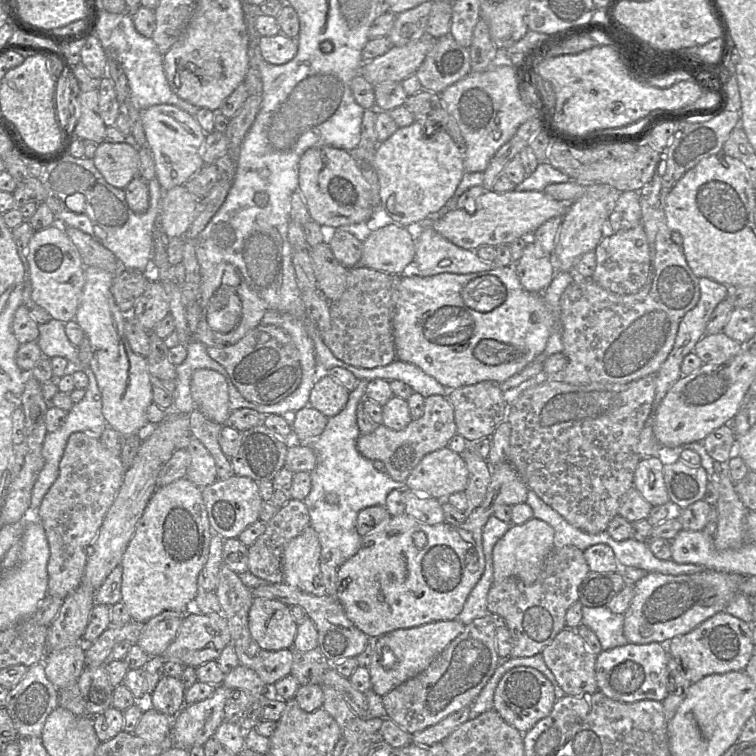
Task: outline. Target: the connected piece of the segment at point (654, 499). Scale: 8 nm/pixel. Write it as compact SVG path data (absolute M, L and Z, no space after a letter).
M656 456L642 458L634 473L634 487L652 506L670 503L664 482L663 466L661 460Z

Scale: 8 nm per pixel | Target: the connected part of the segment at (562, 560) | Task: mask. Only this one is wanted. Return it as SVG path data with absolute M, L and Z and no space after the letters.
M575 546L555 547L547 557L543 570L533 585L525 585L516 577L508 577L493 583L487 595L487 609L490 614L498 614L505 619L513 639L513 649L509 658L531 657L542 653L557 634L566 627L566 612L579 601L579 587L590 572L584 552Z

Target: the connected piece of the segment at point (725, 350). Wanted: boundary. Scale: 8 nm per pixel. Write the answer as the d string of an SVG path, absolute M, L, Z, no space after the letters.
M724 332L705 334L695 345L693 352L706 363L721 364L739 354L744 345L729 338Z

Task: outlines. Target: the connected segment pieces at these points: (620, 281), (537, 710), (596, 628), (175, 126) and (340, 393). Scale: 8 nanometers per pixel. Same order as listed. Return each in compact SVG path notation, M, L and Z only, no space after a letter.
M642 224L602 238L595 249L595 254L596 267L591 280L610 292L619 295L634 294L650 280L651 257Z
M518 666L509 670L499 681L494 693L493 709L507 724L526 733L551 713L555 702L553 685L542 673L531 667Z
M583 606L582 624L596 634L603 651L628 643L624 636L624 615L615 614L606 606Z
M170 104L154 105L142 110L141 120L163 196L170 189L185 185L204 165L202 146L207 134L193 115Z
M322 372L311 389L309 406L330 418L345 408L349 394L350 391L343 384Z

